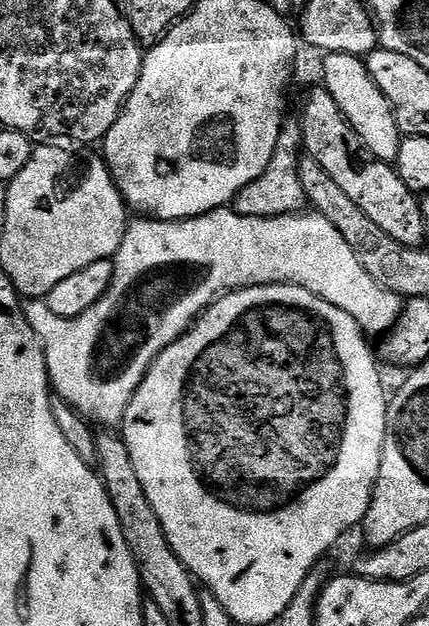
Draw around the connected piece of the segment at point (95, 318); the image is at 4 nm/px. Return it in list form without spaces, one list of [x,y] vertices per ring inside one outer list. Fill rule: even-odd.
[[[221,208],[212,210],[209,214],[200,214],[197,218],[183,218],[180,222],[162,222],[147,216],[136,220],[140,222],[133,221],[128,231],[124,233],[121,244],[124,250],[119,247],[113,261],[112,282],[105,294],[92,307],[86,308],[76,318],[63,318],[55,315],[44,300],[30,298],[23,303],[26,320],[30,328],[34,328],[34,332],[40,338],[41,346],[44,347],[51,389],[93,424],[101,422],[104,425],[101,427],[116,428],[123,423],[126,408],[152,364],[152,346],[156,346],[156,342],[148,342],[147,349],[141,350],[140,357],[130,367],[128,374],[114,383],[93,381],[88,369],[89,354],[96,341],[96,334],[100,334],[100,326],[104,326],[104,322],[112,318],[112,310],[116,310],[116,298],[124,294],[124,286],[128,286],[128,282],[132,282],[132,278],[136,278],[140,270],[148,270],[148,266],[156,266],[156,262],[213,262],[212,278],[208,278],[208,290],[204,290],[204,294],[219,296],[229,290],[241,290],[244,286],[273,286],[276,282],[301,286],[314,292],[314,296],[334,304],[334,308],[342,308],[342,312],[354,316],[354,320],[365,335],[387,335],[400,318],[402,309],[400,295],[390,292],[385,286],[379,286],[370,277],[366,268],[362,268],[354,248],[350,248],[350,244],[333,222],[328,221],[319,212],[308,213],[293,212],[277,218],[251,218],[236,213],[235,209]]]

